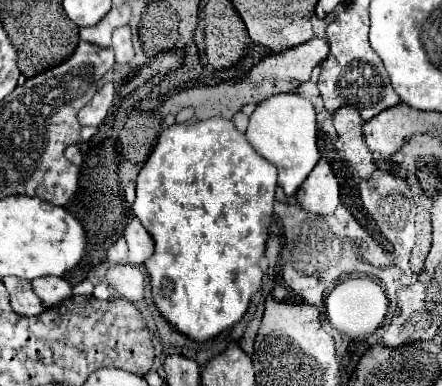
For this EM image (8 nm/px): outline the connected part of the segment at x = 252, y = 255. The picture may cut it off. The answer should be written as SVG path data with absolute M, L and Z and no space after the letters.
M212 117L212 119L204 119L204 121L192 119L192 121L186 121L186 123L174 123L172 127L162 129L154 151L150 153L148 161L144 163L144 167L138 173L136 198L132 205L132 212L140 219L140 223L144 225L144 229L152 235L154 243L156 243L154 255L144 265L146 265L146 271L150 275L154 301L156 301L160 313L164 315L164 319L168 319L172 327L190 335L196 341L206 341L206 339L216 337L224 327L232 327L234 323L238 323L242 319L242 315L248 309L250 295L254 291L258 291L260 285L262 285L262 269L258 267L258 261L264 255L264 243L268 239L268 225L270 225L273 216L275 193L276 167L272 163L268 163L266 159L262 159L254 151L254 147L246 139L246 135L240 133L230 119L220 119L220 117Z

